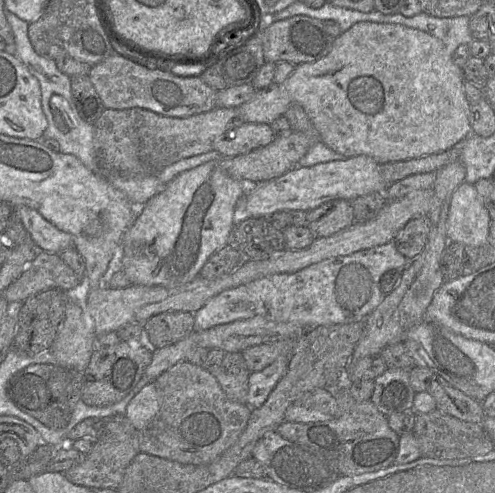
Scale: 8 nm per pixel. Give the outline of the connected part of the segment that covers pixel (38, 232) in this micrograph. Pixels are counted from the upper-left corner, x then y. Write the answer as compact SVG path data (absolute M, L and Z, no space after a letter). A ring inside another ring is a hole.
M24 205L12 207L39 251L59 255L73 248L71 236L47 221L38 211Z

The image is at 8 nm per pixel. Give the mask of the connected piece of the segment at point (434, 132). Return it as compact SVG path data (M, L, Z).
M362 21L355 23L348 30L336 37L327 55L315 62L296 65L293 73L282 84L272 84L267 89L257 90L249 101L243 103L238 108L244 119L244 123L270 125L275 119L283 116L291 104L299 104L303 107L312 125L317 130L320 141L331 150L344 155L346 158L367 155L377 163L384 164L387 162L416 159L443 152L452 148L471 134L469 123L470 104L466 99L463 83L464 76L462 69L454 63L452 55L447 52L445 45L440 39L422 30L401 24Z

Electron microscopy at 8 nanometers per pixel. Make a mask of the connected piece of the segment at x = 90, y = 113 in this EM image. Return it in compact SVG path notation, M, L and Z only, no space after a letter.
M88 76L70 77L73 102L80 117L94 125L106 109Z

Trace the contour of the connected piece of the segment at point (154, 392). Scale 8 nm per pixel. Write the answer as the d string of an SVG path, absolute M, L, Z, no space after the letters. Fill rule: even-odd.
M155 382L146 384L129 402L124 416L133 427L141 431L157 414L161 405L161 396Z

